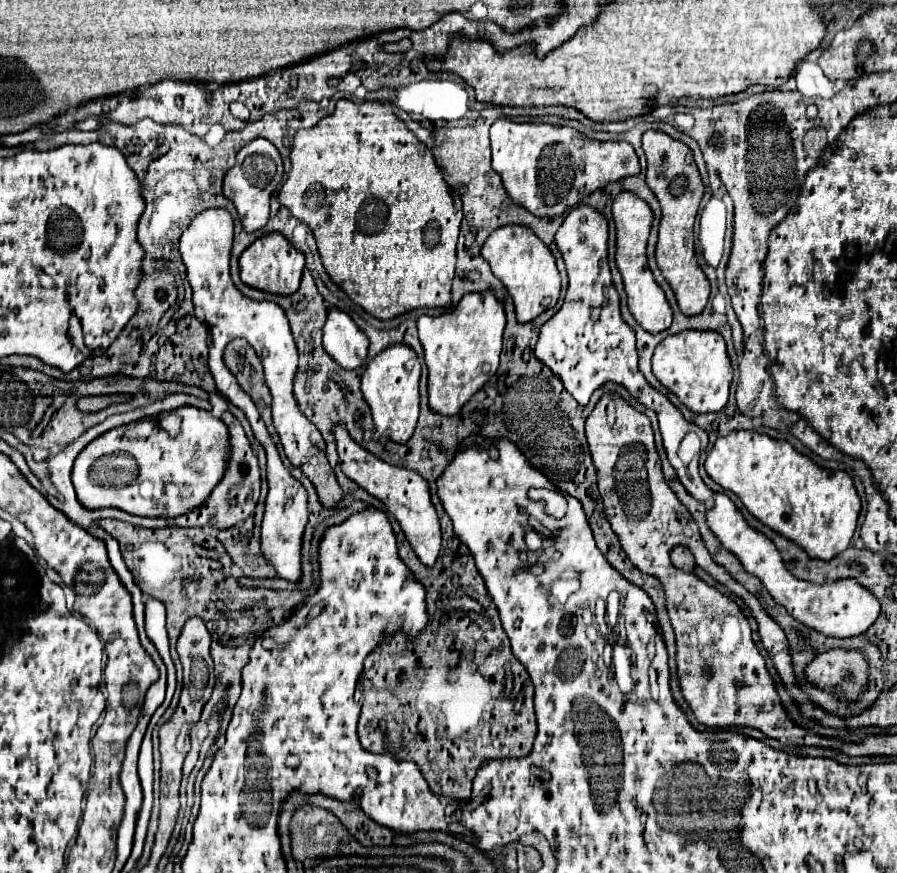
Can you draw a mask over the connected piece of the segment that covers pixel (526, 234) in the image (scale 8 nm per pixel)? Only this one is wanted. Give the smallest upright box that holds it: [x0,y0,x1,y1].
[482,226,560,322]

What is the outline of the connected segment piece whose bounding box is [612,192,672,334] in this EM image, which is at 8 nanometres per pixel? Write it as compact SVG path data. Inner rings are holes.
M620 192L612 204L612 216L616 222L616 264L622 274L626 294L628 294L628 308L644 330L658 334L672 324L672 308L648 268L646 242L648 242L652 218L654 218L652 210L636 194Z

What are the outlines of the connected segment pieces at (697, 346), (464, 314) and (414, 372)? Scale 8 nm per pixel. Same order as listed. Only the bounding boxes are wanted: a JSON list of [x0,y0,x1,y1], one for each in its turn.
[[652,330,732,412],[418,294,506,416],[362,344,420,442]]

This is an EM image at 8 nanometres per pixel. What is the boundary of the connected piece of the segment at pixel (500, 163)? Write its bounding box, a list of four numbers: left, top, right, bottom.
[490,120,640,216]

